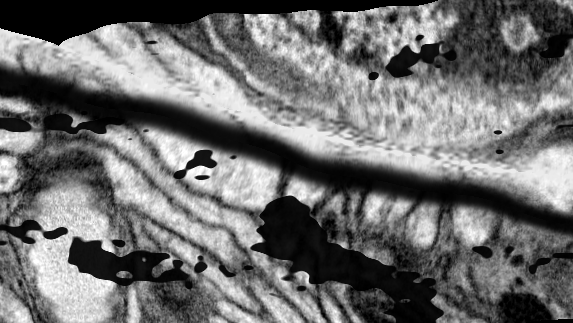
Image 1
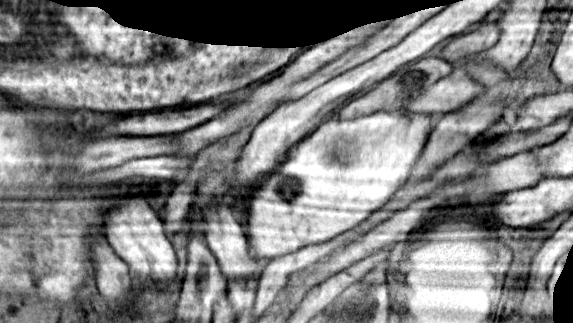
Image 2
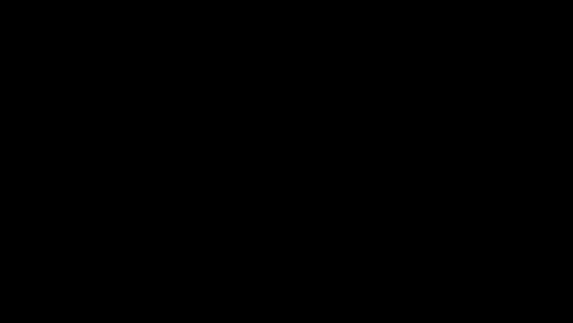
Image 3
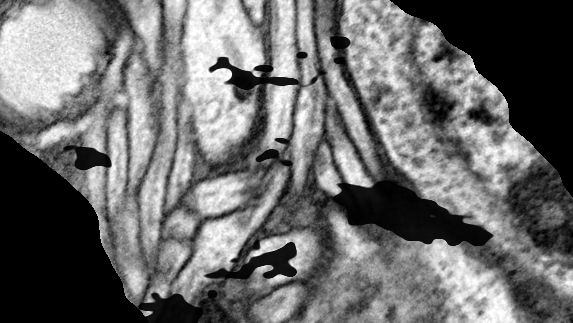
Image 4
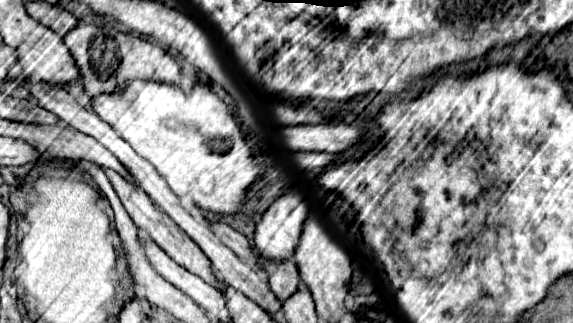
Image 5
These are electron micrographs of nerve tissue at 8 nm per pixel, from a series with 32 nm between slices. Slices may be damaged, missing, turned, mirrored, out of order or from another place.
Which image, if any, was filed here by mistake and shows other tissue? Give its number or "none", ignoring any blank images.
none

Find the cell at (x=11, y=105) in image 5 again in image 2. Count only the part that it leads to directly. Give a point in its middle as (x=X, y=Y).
(x=517, y=141)

